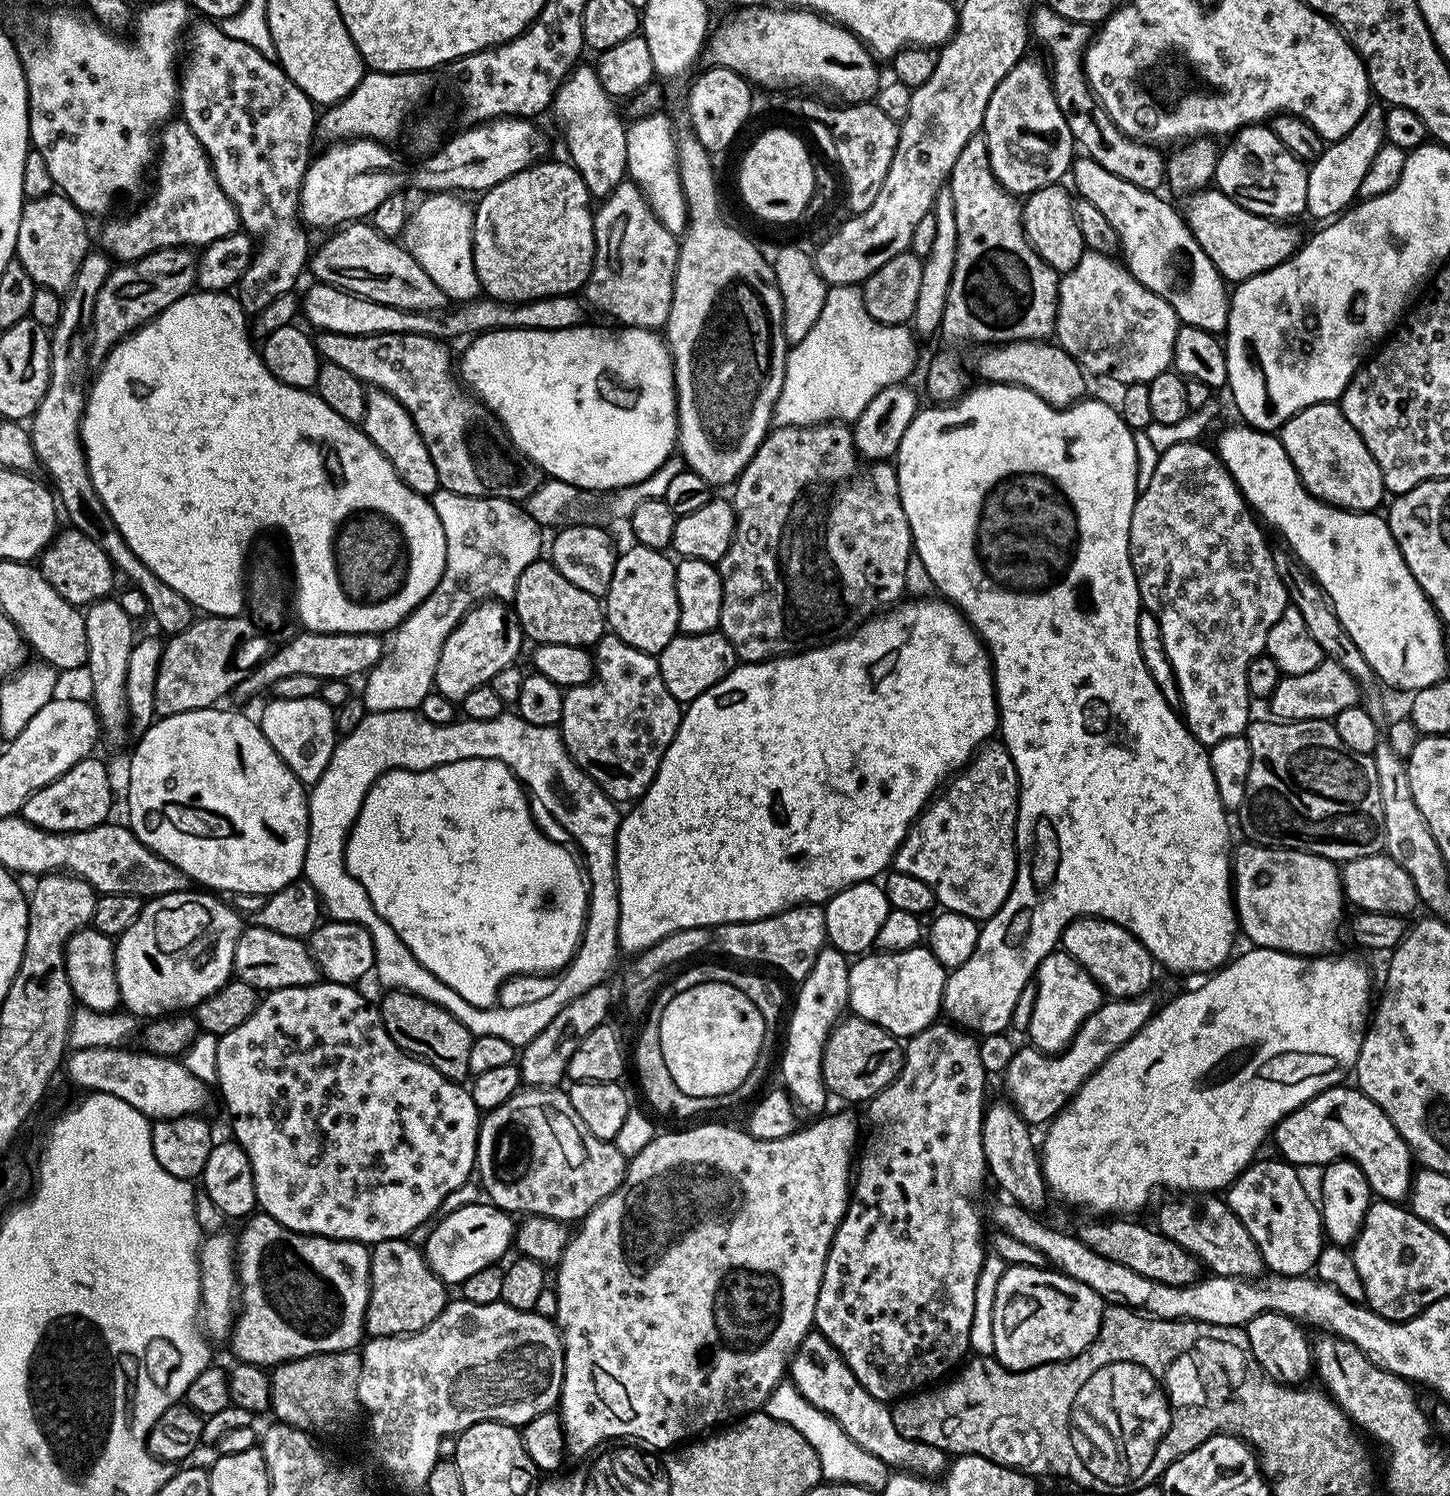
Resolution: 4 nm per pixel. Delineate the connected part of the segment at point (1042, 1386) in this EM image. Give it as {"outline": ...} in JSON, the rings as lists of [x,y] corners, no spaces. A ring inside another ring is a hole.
{"outline":[[[1123,1304],[1105,1307],[1094,1342],[1076,1356],[1054,1364],[1015,1372],[1003,1368],[993,1355],[973,1355],[951,1379],[944,1382],[949,1384],[941,1383],[936,1386],[941,1388],[920,1390],[897,1399],[891,1405],[894,1428],[902,1438],[928,1443],[953,1457],[982,1455],[1008,1468],[1027,1470],[1036,1478],[1040,1478],[1043,1472],[1052,1471],[1056,1476],[1078,1480],[1077,1462],[1065,1432],[1065,1416],[1073,1405],[1073,1397],[1081,1381],[1092,1369],[1100,1368],[1107,1360],[1115,1360],[1116,1356],[1132,1356],[1132,1360],[1154,1358],[1170,1362],[1171,1366],[1176,1364],[1176,1352],[1166,1354],[1166,1348],[1160,1348],[1160,1344],[1154,1342],[1132,1344],[1126,1340],[1126,1344],[1122,1344],[1124,1352],[1120,1352],[1122,1348],[1116,1348],[1116,1336],[1122,1328],[1122,1322],[1116,1324],[1116,1320],[1132,1320],[1136,1311]]]}

